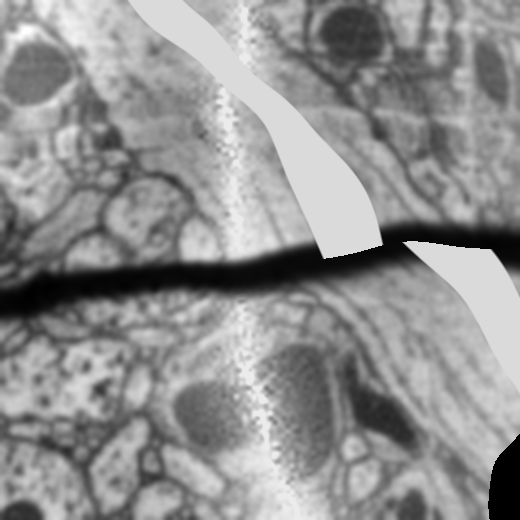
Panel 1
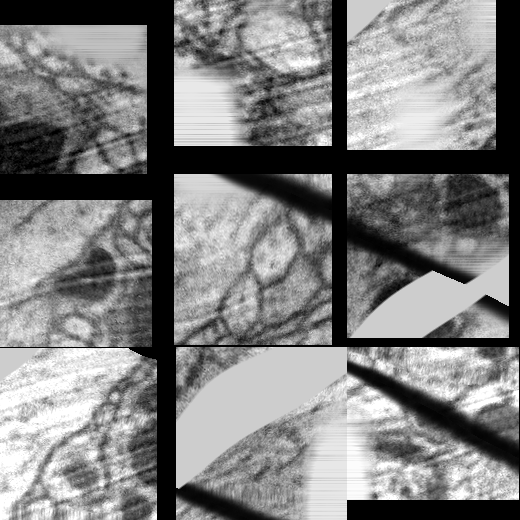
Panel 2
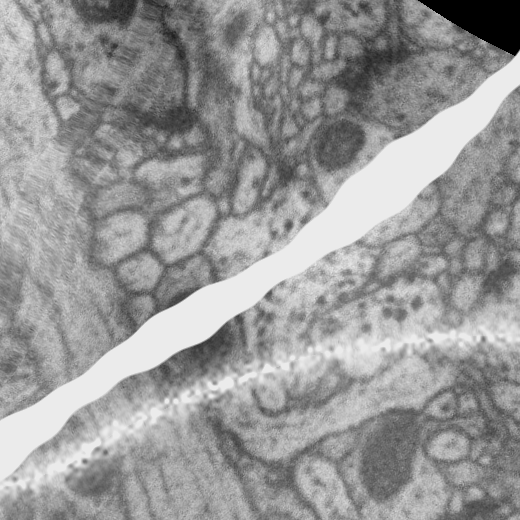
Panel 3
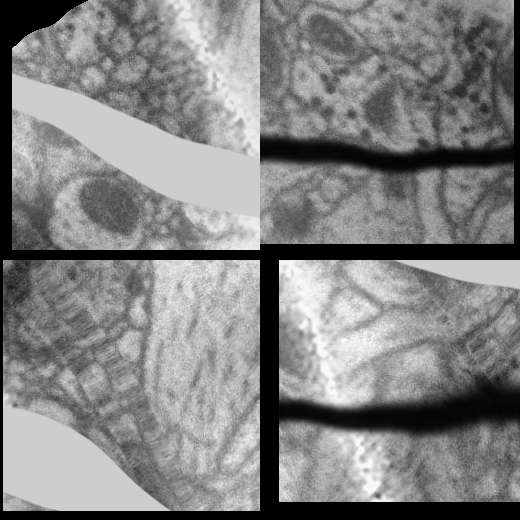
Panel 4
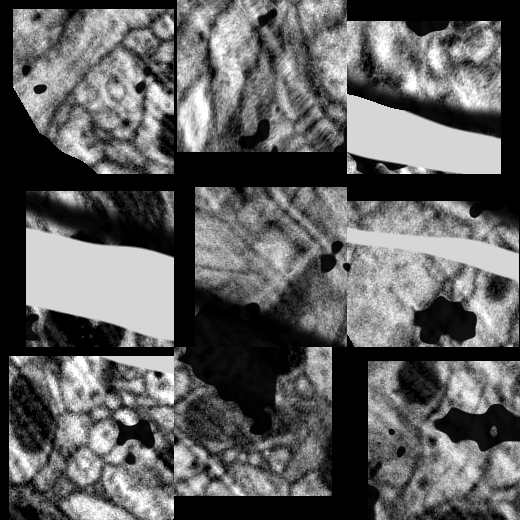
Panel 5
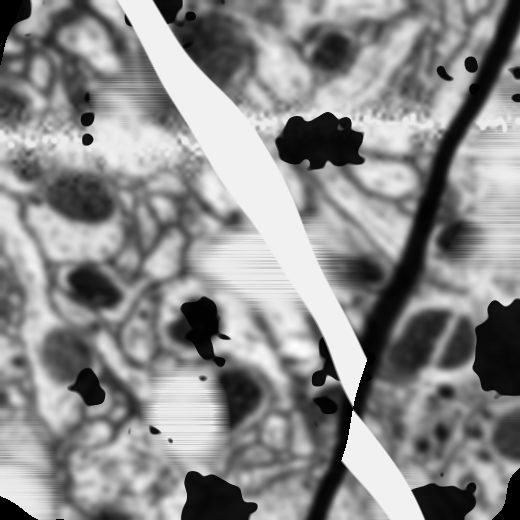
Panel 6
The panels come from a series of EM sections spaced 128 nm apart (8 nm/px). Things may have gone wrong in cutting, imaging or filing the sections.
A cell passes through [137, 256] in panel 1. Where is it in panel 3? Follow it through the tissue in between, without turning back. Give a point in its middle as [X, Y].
[125, 231]

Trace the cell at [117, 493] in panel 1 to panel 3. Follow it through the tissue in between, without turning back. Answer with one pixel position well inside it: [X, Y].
[271, 437]

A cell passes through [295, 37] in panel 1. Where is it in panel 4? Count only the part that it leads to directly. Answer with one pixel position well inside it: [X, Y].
[251, 430]

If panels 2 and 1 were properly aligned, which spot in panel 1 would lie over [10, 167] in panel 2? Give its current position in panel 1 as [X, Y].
[236, 441]

